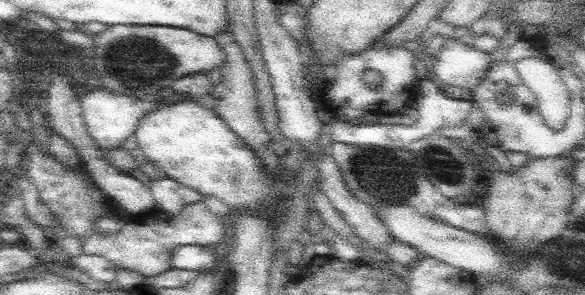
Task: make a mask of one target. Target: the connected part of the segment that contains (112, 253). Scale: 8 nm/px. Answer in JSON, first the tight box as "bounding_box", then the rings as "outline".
{"bounding_box":[83,201,229,277],"outline":[[[205,201],[189,204],[176,215],[158,209],[144,215],[132,215],[128,223],[116,235],[93,233],[84,242],[83,252],[91,256],[105,256],[118,268],[135,270],[145,277],[163,274],[172,268],[172,252],[178,246],[221,245],[229,240],[223,225],[225,220],[213,214]]]}

